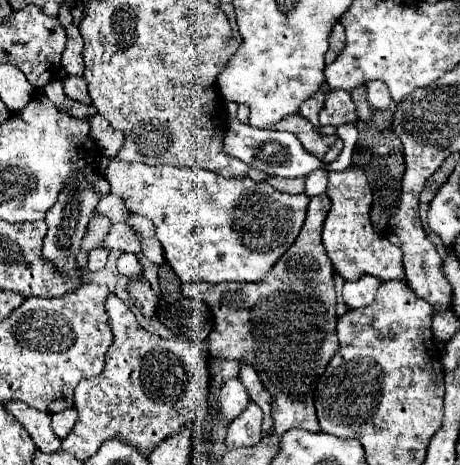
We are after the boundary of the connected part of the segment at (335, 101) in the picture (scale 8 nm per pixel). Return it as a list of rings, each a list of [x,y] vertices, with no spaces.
[[[331,90],[325,96],[325,106],[321,110],[321,126],[341,126],[355,122],[357,122],[357,112],[351,94],[345,90]]]

